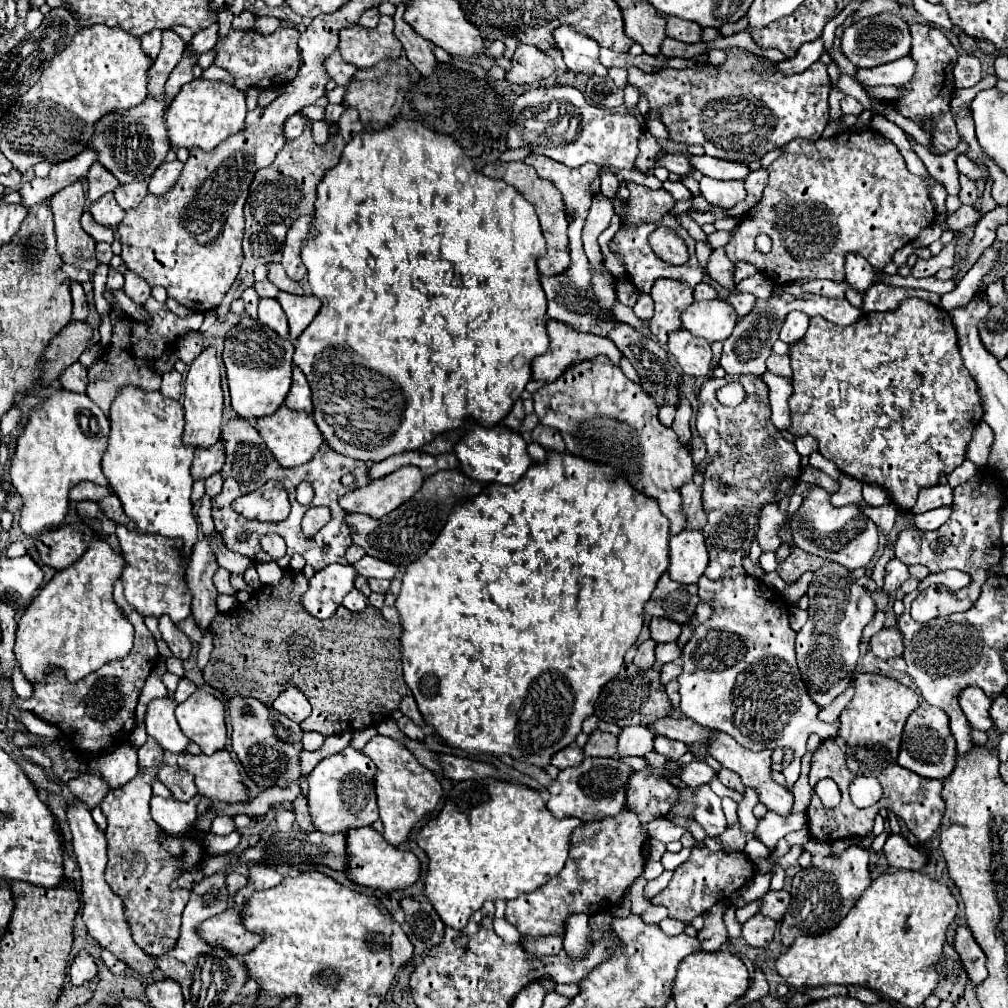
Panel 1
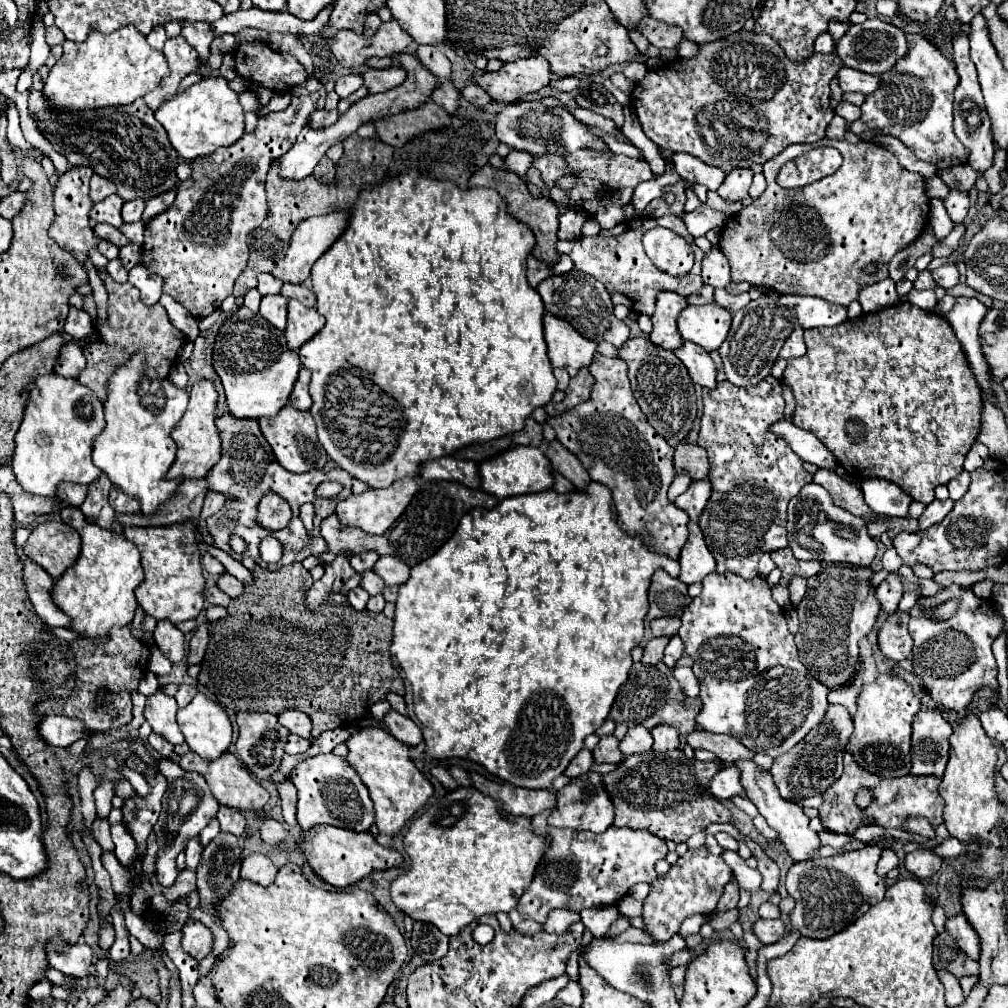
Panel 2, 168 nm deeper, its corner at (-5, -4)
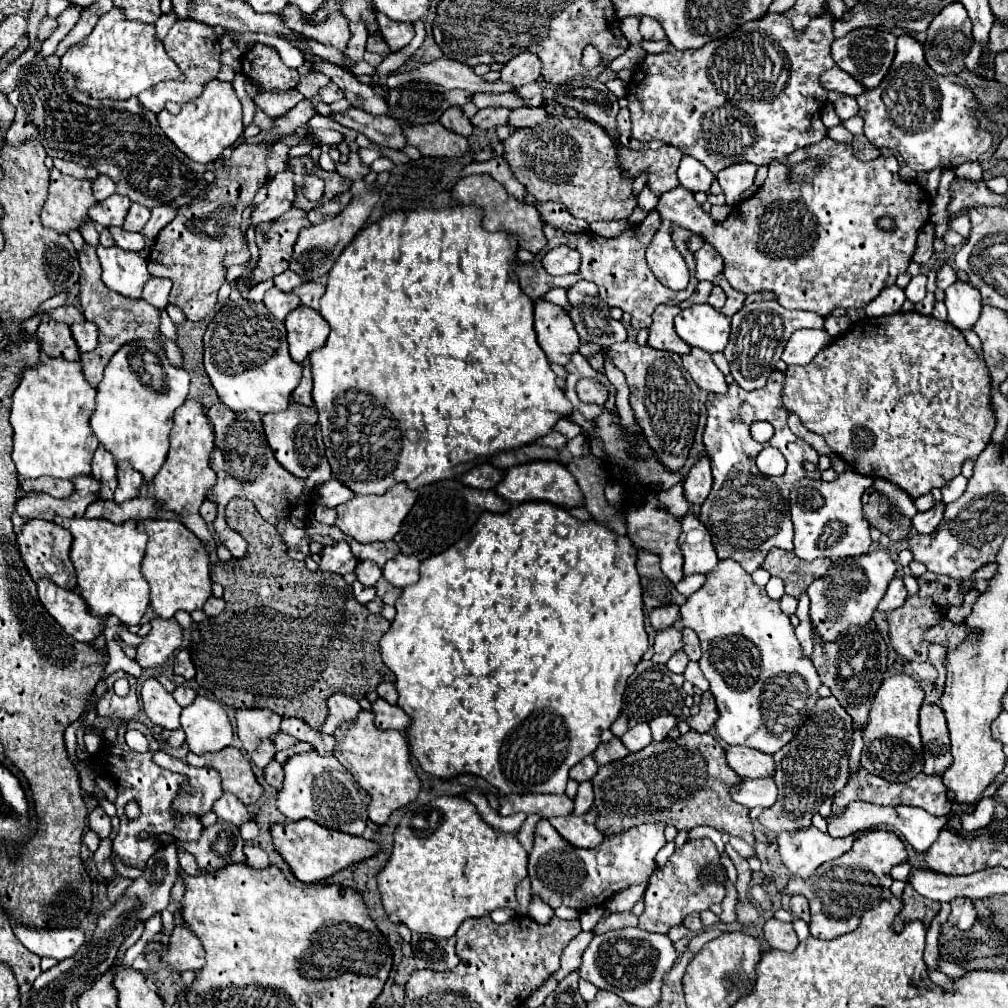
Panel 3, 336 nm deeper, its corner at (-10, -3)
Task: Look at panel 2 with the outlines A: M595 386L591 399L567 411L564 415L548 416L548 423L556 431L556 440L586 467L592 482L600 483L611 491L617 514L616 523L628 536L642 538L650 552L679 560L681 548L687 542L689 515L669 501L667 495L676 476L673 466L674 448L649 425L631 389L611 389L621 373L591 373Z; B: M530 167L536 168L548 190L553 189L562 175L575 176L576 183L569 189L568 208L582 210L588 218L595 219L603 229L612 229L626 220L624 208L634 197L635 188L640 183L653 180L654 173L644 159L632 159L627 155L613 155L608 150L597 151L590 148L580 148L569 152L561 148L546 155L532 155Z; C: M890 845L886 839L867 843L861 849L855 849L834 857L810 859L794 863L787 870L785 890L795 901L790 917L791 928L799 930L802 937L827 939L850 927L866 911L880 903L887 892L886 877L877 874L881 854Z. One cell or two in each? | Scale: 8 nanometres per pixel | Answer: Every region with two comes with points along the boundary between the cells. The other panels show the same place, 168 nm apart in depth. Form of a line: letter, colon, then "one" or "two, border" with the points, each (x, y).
A: one
B: one
C: one

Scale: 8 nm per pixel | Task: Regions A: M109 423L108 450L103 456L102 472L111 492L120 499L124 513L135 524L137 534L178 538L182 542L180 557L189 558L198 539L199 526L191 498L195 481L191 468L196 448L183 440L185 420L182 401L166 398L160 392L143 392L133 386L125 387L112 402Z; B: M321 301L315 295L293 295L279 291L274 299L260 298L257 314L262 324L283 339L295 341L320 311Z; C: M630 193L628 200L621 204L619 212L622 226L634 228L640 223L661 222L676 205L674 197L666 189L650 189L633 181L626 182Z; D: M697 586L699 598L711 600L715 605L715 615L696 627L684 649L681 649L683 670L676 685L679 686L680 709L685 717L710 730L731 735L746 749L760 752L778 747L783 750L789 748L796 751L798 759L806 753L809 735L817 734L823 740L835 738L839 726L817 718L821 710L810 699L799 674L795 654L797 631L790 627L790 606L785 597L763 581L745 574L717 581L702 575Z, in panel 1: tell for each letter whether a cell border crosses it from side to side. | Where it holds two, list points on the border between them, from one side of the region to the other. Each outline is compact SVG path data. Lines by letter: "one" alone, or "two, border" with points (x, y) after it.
A: one
B: two, border (276, 298), (275, 300), (281, 306), (287, 318), (289, 337)
C: one
D: one

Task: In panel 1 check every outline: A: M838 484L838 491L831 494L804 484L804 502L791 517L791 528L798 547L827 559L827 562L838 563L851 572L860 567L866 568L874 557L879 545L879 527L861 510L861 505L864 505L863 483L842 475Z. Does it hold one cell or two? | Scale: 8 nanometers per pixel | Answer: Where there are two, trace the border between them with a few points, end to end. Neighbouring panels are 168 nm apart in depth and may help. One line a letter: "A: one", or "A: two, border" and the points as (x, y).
A: two, border (830, 494), (829, 501), (834, 506), (849, 503), (860, 505)

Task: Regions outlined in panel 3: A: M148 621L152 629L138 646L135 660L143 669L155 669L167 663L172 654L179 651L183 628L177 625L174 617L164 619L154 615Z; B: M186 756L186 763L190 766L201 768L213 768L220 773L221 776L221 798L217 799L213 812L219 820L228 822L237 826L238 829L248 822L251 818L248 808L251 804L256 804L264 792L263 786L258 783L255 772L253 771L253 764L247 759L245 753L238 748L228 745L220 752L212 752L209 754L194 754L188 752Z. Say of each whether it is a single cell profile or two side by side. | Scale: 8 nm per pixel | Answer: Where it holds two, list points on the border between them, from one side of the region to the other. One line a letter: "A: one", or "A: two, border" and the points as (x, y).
A: one
B: two, border (222, 792), (232, 793), (245, 806)

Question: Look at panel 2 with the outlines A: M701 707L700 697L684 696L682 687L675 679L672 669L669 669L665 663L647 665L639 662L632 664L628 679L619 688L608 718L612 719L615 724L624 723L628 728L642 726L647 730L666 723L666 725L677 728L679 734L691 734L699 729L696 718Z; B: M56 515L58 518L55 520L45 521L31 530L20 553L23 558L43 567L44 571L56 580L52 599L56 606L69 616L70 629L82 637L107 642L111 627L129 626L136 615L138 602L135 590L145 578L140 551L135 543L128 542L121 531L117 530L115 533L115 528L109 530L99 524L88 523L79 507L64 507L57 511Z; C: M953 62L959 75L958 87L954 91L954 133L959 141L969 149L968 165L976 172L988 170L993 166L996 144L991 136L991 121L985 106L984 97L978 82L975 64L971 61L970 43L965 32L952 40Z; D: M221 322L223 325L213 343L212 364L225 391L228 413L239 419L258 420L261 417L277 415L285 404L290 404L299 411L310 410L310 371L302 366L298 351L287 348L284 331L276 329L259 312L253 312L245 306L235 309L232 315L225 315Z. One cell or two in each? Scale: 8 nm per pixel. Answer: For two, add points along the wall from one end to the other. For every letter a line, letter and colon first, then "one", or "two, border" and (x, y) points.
A: one
B: two, border (57, 518), (68, 524), (78, 534), (80, 550), (74, 561), (55, 579)
C: one
D: two, border (302, 366), (297, 373), (296, 380), (288, 396), (288, 403)

